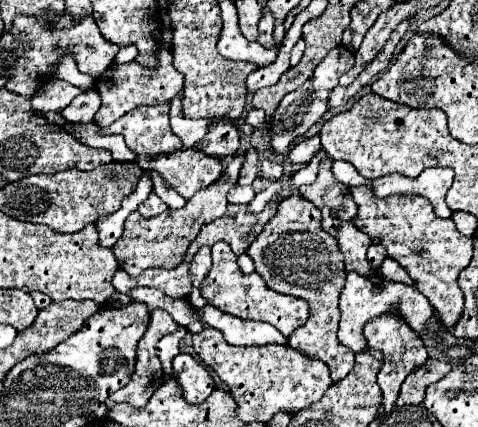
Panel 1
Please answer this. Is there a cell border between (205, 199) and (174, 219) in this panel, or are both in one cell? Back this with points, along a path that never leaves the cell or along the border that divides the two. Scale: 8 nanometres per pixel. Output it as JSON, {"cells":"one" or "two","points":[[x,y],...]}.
{"cells":"one","points":[[189,213]]}

